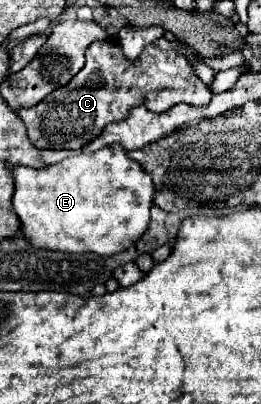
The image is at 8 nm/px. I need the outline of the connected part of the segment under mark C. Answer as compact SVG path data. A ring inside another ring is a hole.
M104 40L88 48L86 66L66 86L54 90L36 106L18 110L18 116L24 120L28 138L36 148L80 150L100 136L106 124L124 120L134 106L144 104L148 110L160 114L180 102L208 104L208 100L212 100L212 92L196 78L182 54L174 50L162 52L150 44L138 62L132 64L116 40ZM146 96L152 100L146 100Z

